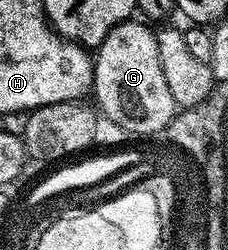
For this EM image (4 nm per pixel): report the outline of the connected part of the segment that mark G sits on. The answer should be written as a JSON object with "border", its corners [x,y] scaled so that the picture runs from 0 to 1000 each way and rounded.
{"border":[[[570,80],[526,88],[452,160],[443,184],[421,188],[408,232],[408,352],[404,388],[425,388],[417,424],[447,460],[461,456],[513,504],[570,520],[583,536],[689,536],[728,516],[781,456],[785,428],[768,400],[750,400],[750,364],[732,352],[732,316],[715,304],[715,272],[697,260],[697,176],[684,132],[632,104],[632,84]]]}

